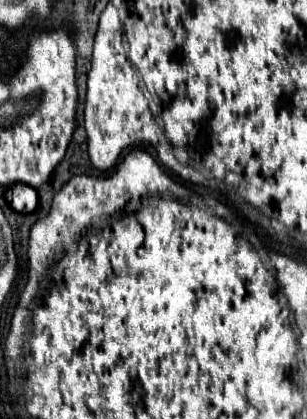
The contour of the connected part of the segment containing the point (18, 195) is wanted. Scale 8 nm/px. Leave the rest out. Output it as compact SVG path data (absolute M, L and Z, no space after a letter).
M14 183L14 187L6 187L4 199L18 213L32 213L36 209L36 205L38 205L36 189L26 187L22 183Z

